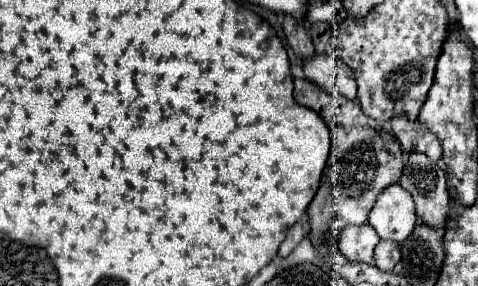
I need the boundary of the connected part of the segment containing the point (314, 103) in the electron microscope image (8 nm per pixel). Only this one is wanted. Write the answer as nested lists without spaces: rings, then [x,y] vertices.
[[[295,79],[293,97],[299,105],[319,113],[331,129],[331,157],[325,165],[317,195],[307,209],[309,239],[315,243],[315,251],[325,259],[333,253],[339,253],[341,229],[347,225],[367,223],[377,195],[399,181],[405,165],[403,151],[391,133],[387,133],[375,119],[363,113],[357,101],[331,95],[307,79]]]

